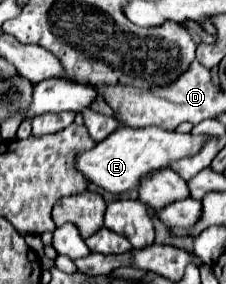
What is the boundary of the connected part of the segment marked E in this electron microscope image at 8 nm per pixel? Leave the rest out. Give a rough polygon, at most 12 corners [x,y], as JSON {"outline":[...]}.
{"outline":[[119,127],[75,157],[107,193],[185,155],[207,137]]}

